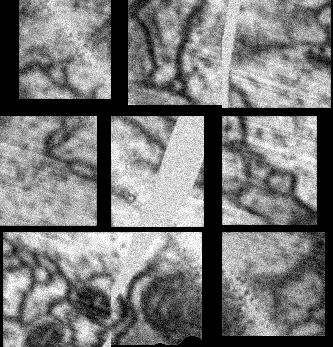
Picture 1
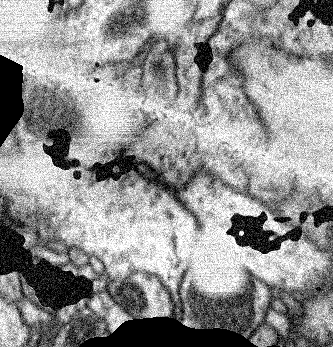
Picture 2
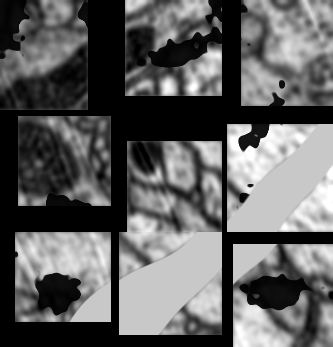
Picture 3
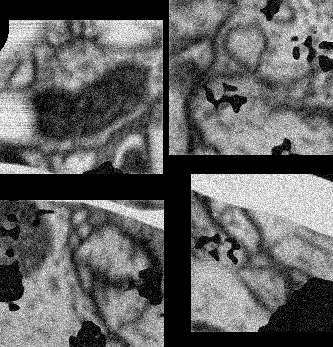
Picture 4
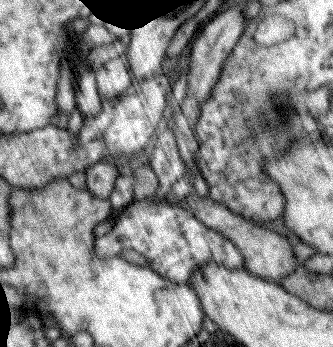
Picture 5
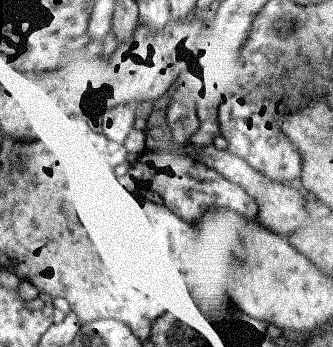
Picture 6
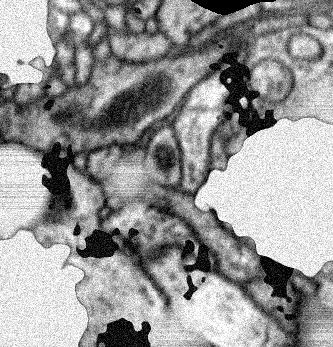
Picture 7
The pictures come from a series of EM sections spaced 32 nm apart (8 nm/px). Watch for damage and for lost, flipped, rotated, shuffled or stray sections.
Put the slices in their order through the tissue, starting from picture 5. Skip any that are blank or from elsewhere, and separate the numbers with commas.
5, 6, 1, 2, 7, 4, 3

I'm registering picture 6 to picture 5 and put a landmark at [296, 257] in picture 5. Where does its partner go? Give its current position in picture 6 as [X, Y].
[314, 214]

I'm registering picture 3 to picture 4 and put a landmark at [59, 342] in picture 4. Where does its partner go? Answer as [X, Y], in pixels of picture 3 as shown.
[90, 253]

